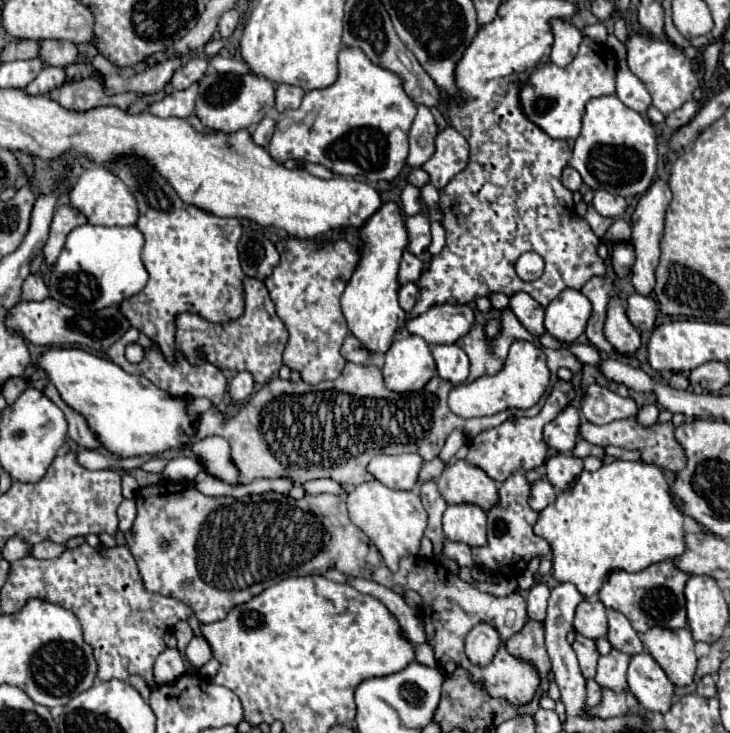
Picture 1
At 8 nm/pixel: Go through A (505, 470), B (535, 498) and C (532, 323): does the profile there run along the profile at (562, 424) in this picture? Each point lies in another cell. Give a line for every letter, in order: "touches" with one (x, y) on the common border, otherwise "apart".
A: touches (548, 422)
B: apart
C: apart

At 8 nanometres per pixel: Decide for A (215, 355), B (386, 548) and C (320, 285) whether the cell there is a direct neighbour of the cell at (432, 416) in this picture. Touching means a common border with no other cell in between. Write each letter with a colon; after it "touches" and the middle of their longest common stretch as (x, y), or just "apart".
A: touches (267, 381)
B: touches (361, 483)
C: touches (324, 380)

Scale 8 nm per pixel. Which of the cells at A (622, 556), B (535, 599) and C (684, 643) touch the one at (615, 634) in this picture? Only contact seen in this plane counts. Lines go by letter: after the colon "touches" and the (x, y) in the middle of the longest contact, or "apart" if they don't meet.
A: apart
B: apart
C: touches (640, 641)

